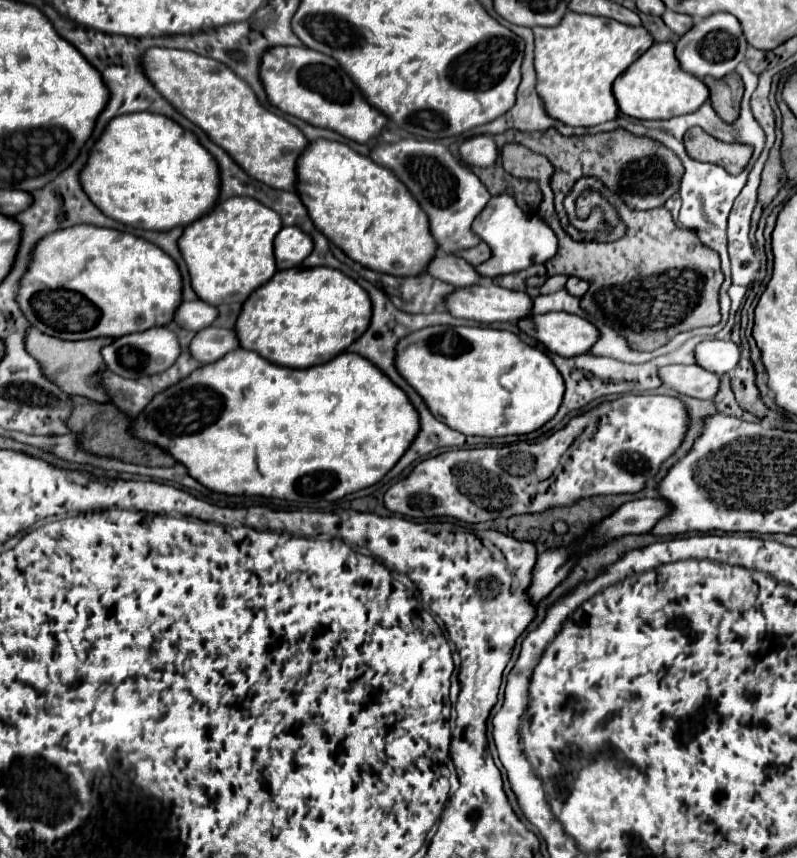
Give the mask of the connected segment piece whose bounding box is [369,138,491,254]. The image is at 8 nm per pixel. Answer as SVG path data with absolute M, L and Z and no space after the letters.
M403 138L393 144L377 142L371 148L369 158L375 164L391 170L407 186L411 196L415 196L421 210L429 218L429 230L431 236L435 236L439 252L453 254L457 250L479 244L479 238L471 232L471 222L485 208L491 194L487 192L485 184L471 172L471 168L453 158L447 146L433 140Z

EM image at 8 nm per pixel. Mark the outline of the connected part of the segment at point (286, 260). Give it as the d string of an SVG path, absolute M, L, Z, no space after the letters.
M295 226L281 228L275 236L275 264L279 270L299 266L313 250L313 240Z

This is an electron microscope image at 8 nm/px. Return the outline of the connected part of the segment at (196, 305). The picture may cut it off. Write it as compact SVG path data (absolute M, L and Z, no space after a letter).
M193 300L193 302L181 302L173 320L185 328L185 330L193 330L199 332L207 326L211 326L211 322L217 318L217 310L213 306L209 306L207 302L201 300Z

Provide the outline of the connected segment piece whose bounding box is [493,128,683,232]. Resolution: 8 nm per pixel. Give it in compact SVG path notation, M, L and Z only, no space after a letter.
M555 128L545 132L531 132L531 134L519 132L519 130L507 130L493 138L499 148L505 144L517 142L537 154L543 154L551 162L555 170L551 188L555 192L555 206L565 232L569 232L569 218L563 208L563 200L571 192L573 184L583 176L593 176L601 180L631 210L651 210L651 208L663 206L679 190L679 180L683 176L683 164L675 156L675 152L671 152L669 148L663 148L663 144L651 138L639 138L625 130L615 130L611 134L581 136L581 138L561 136Z

